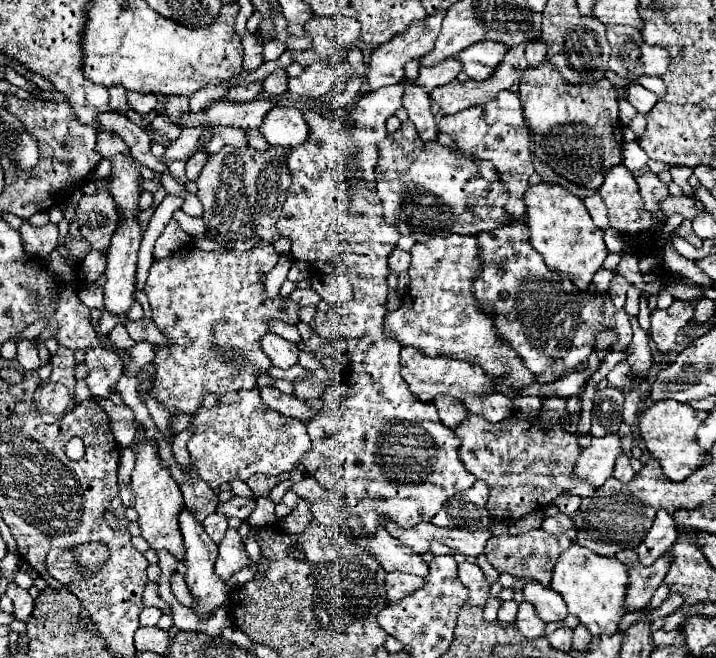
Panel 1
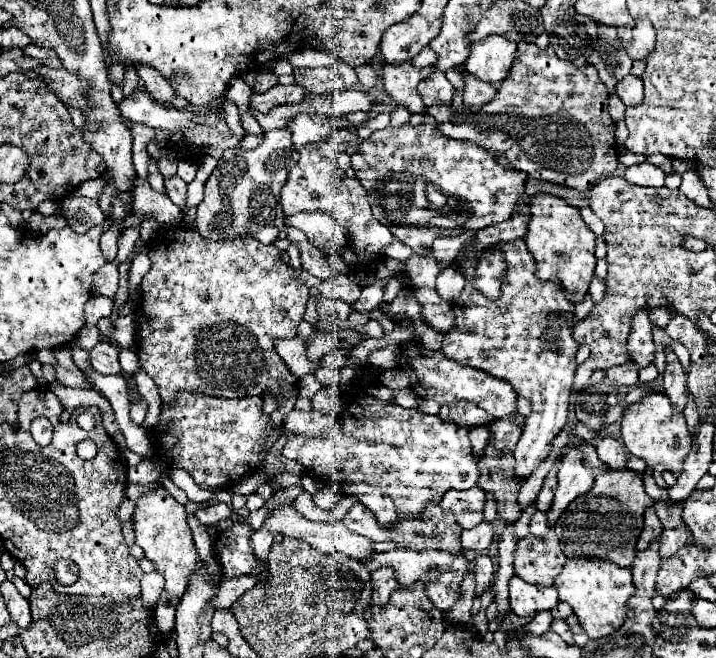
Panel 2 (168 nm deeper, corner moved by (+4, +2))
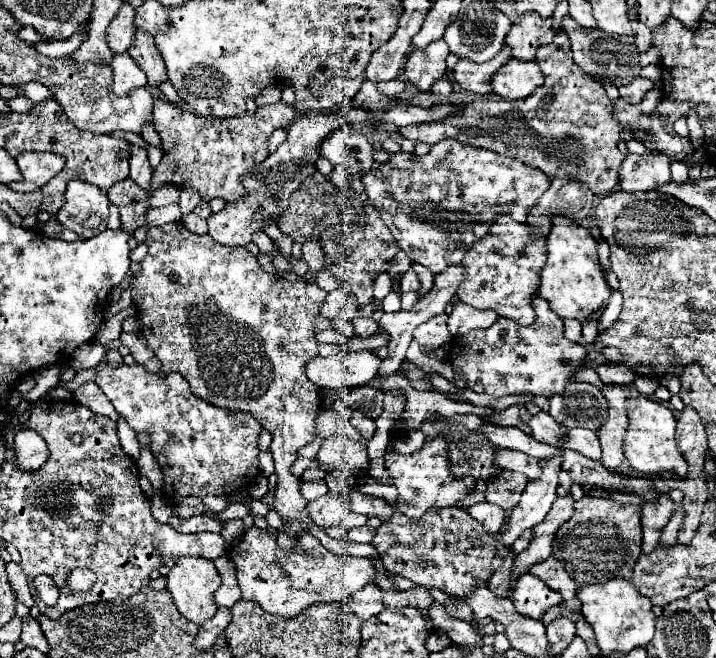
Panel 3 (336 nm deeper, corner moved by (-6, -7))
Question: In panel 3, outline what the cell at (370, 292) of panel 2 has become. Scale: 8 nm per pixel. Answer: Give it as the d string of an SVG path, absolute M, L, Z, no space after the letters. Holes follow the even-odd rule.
M355 318L355 336L369 338L377 330L379 330L379 326L373 322L373 318Z

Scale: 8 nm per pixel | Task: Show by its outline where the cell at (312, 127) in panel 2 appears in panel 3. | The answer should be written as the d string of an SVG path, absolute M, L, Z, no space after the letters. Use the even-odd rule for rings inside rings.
M347 126L335 130L335 134L331 134L331 138L327 138L319 150L331 164L343 164L351 172L369 170L375 162L373 140Z

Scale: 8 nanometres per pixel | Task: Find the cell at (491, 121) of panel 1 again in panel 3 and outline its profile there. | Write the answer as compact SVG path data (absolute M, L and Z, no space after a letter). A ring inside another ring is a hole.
M503 46L491 60L481 62L481 64L471 62L471 60L459 60L453 68L453 80L473 94L487 96L487 94L491 94L491 84L489 84L491 76L503 64L507 64L509 58L511 58L511 48Z

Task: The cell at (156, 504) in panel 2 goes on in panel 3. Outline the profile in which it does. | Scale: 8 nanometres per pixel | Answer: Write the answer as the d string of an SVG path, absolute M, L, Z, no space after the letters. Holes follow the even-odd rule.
M195 556L179 558L171 568L171 572L167 574L167 590L171 592L179 614L183 614L187 620L195 622L197 626L203 626L207 620L215 616L217 604L213 594L219 588L219 584L221 584L219 572L215 570L213 562L207 562L207 558L195 558Z

